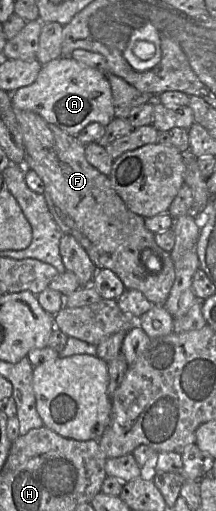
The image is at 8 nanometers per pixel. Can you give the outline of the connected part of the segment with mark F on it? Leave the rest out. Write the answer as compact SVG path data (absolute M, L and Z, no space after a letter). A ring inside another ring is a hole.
M16 109L16 116L28 154L28 164L37 165L45 170L51 210L65 232L78 237L89 250L97 268L111 269L120 278L126 290L138 290L153 306L164 306L175 279L174 262L170 253L156 244L155 234L145 226L145 218L129 210L113 188L109 176L98 171L86 160L85 145L80 143L76 136L64 132L34 112ZM145 249L153 250L154 254L162 259L161 272L149 273L154 271L155 267L152 265L147 265L149 271L145 270L145 265L141 262L141 252Z

